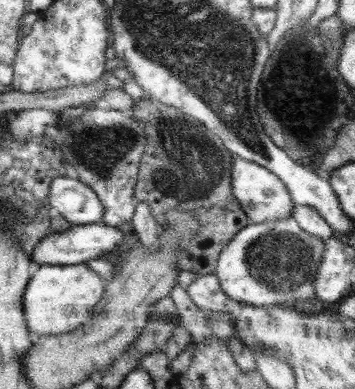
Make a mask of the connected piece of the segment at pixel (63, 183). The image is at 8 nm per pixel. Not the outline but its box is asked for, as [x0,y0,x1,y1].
[47,174,104,225]

